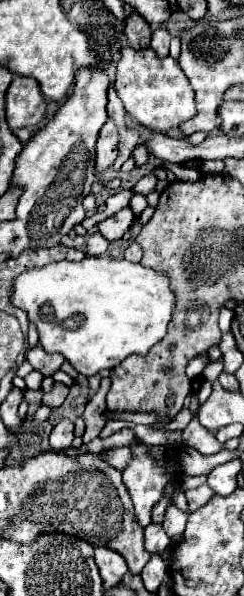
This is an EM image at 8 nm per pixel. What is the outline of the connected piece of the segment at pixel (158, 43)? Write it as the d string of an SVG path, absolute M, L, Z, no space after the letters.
M159 27L153 31L153 39L151 39L151 49L157 53L159 59L165 59L169 55L169 41L171 35L167 33L165 27Z

